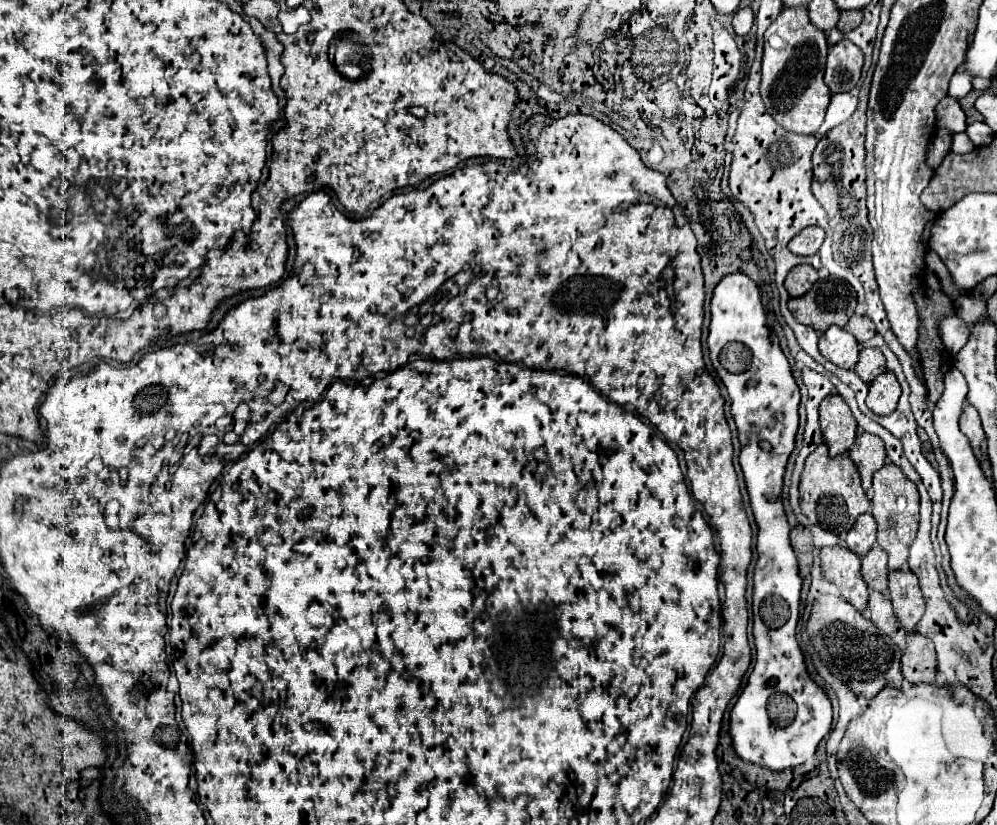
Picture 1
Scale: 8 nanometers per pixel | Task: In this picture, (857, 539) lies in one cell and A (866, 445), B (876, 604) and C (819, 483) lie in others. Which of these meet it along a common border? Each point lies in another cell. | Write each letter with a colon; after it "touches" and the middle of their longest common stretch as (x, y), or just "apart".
A: apart
B: apart
C: touches (853, 523)

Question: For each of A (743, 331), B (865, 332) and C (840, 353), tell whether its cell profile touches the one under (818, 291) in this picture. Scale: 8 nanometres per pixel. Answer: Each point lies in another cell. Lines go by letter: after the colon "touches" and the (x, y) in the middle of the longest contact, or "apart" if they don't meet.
A: apart
B: touches (849, 319)
C: touches (832, 325)

